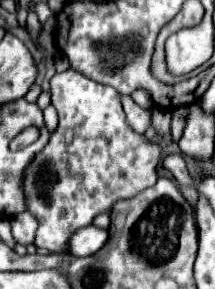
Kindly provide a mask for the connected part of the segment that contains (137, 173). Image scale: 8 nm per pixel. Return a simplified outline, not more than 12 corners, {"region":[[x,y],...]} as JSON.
{"region":[[50,79],[60,123],[26,169],[34,245],[158,181],[116,89]]}

